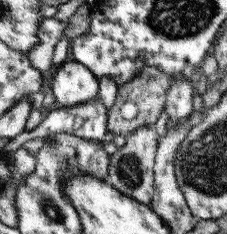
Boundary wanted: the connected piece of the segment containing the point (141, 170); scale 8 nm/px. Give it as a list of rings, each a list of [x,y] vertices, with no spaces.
[[[144,125],[125,137],[126,142],[113,154],[109,155],[108,174],[103,179],[106,184],[117,189],[126,197],[149,206],[153,189],[153,161],[157,147],[157,135],[152,126]]]

